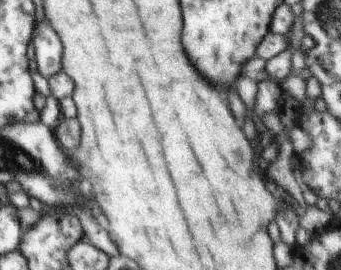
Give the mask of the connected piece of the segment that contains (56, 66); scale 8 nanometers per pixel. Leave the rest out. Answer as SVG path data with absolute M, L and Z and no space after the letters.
M47 19L34 26L31 44L35 47L38 72L49 78L61 70L61 40L49 26Z

